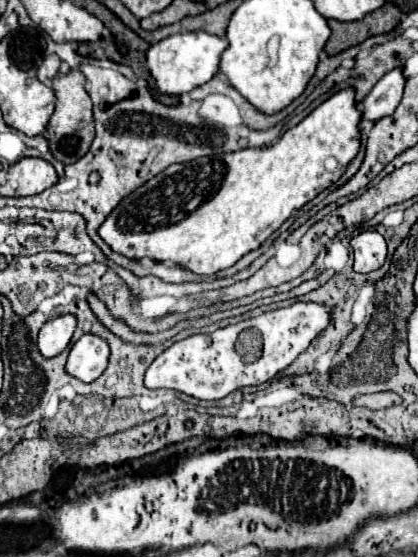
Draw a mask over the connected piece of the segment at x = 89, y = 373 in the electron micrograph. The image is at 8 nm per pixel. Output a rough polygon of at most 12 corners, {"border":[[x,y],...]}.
{"border":[[87,333],[71,347],[67,373],[91,383],[107,369],[107,341]]}

